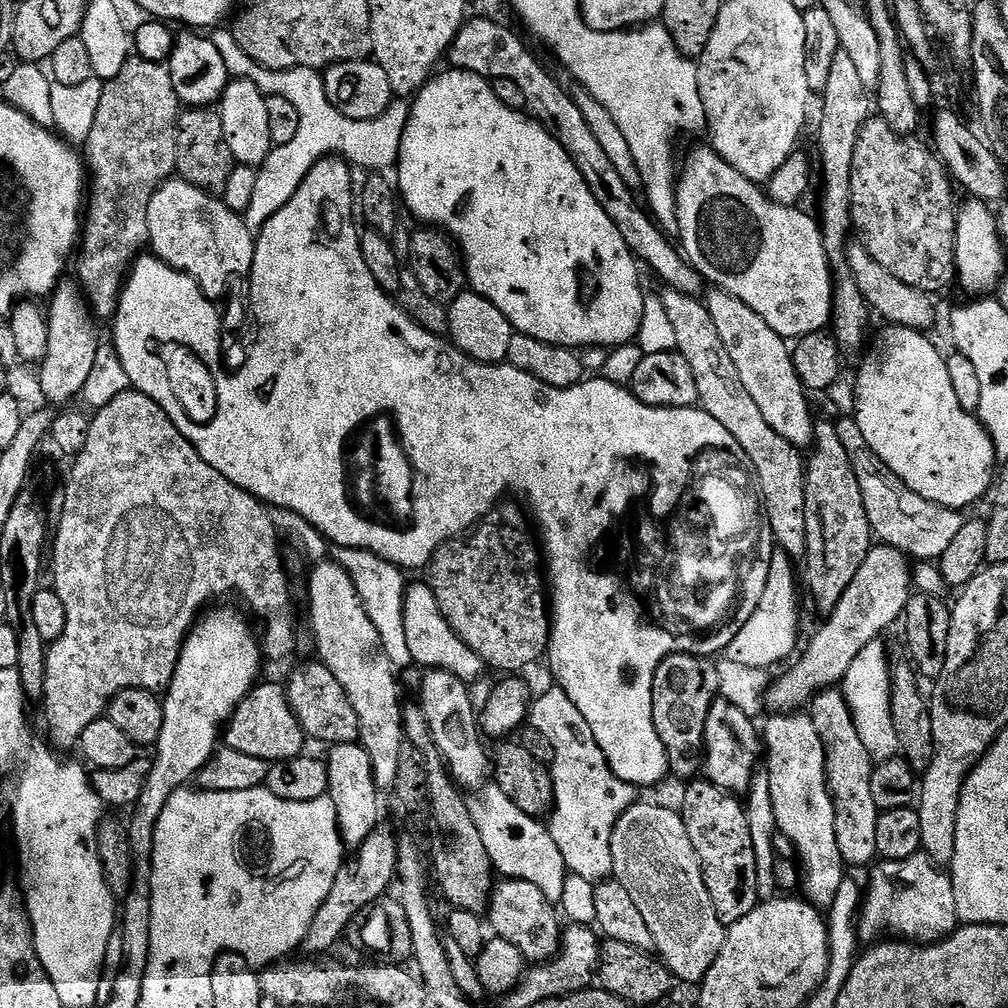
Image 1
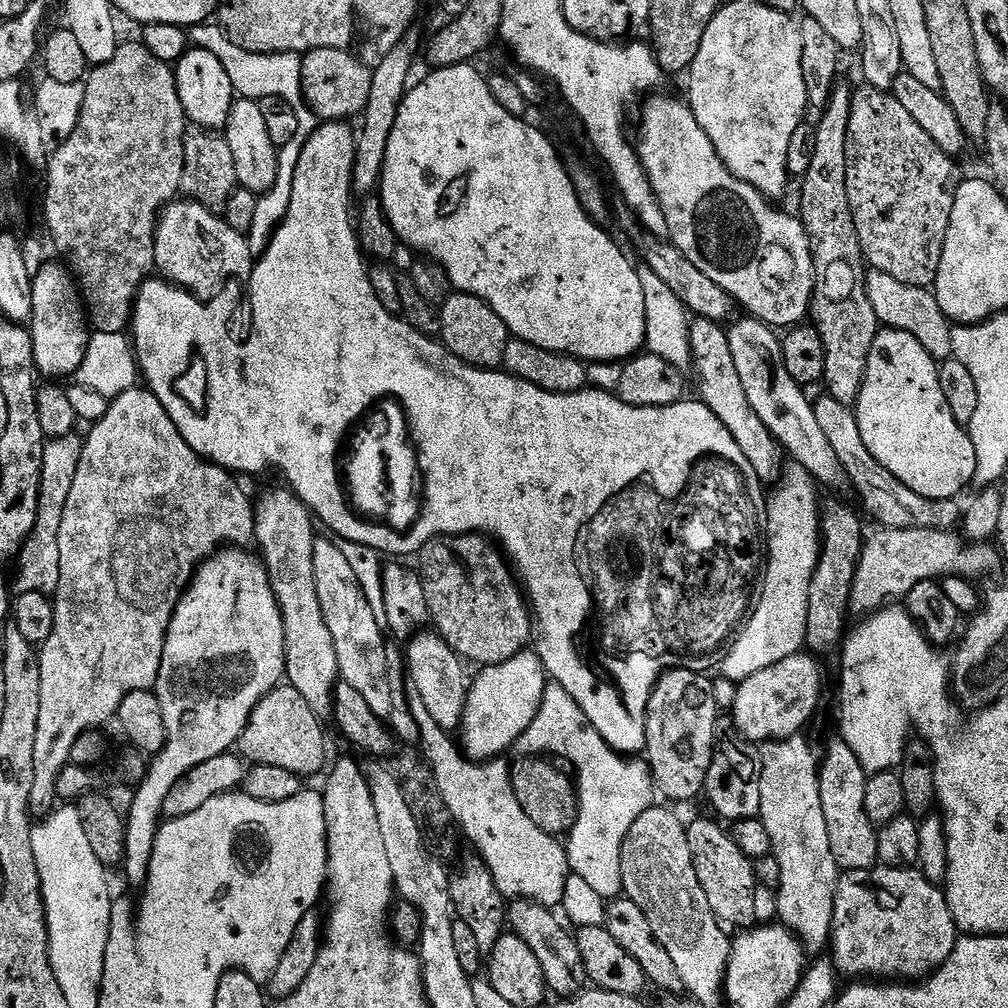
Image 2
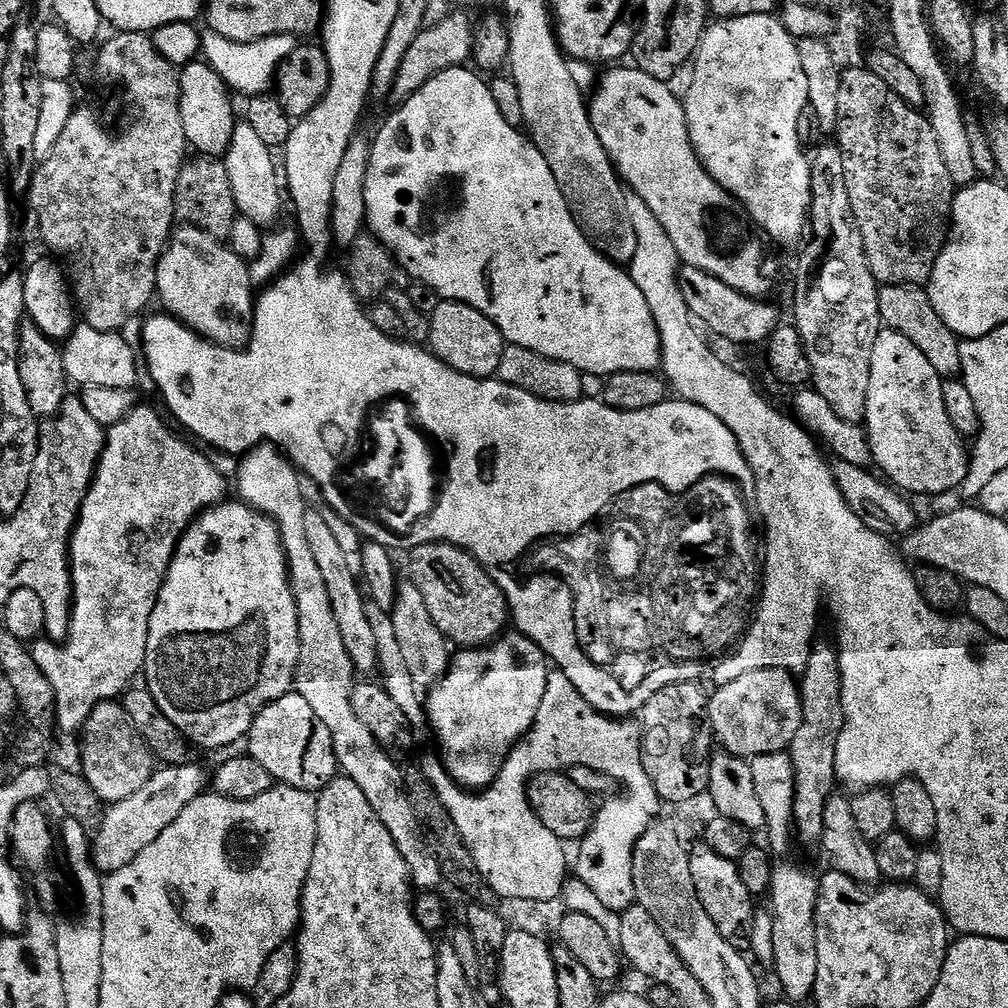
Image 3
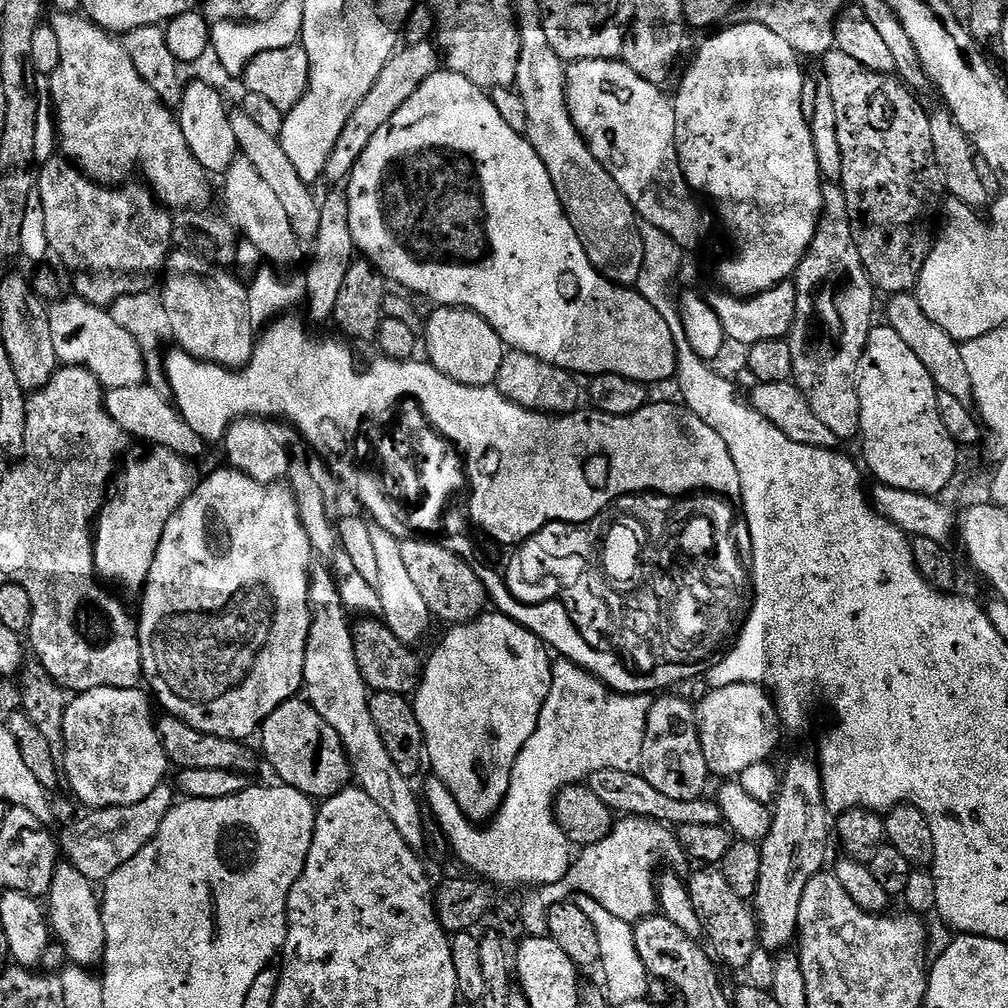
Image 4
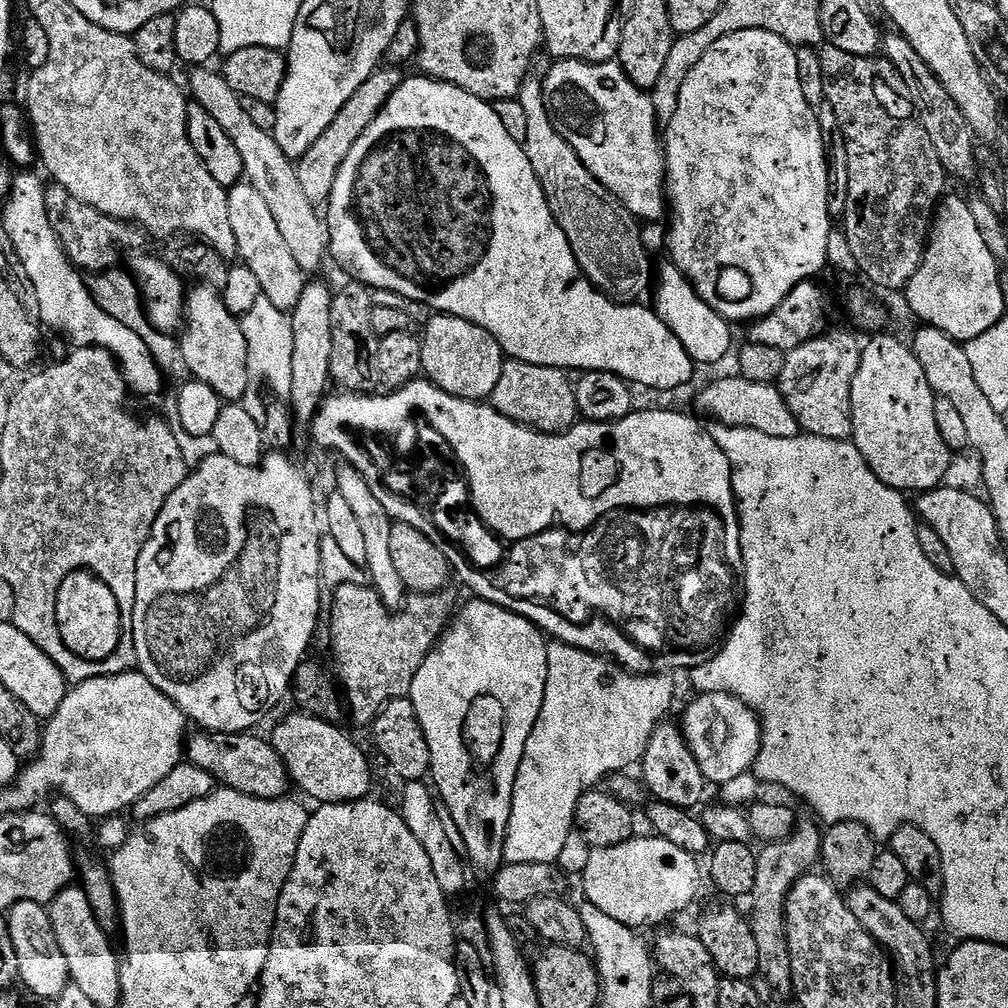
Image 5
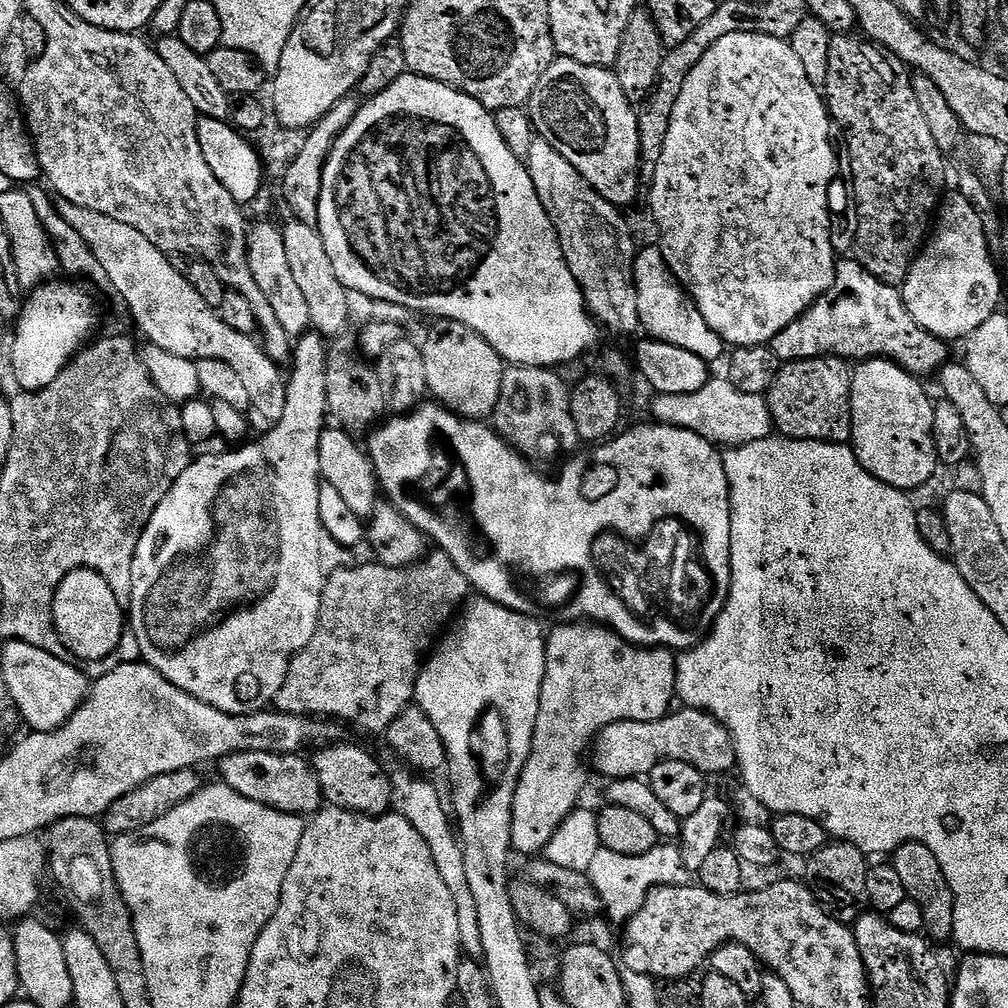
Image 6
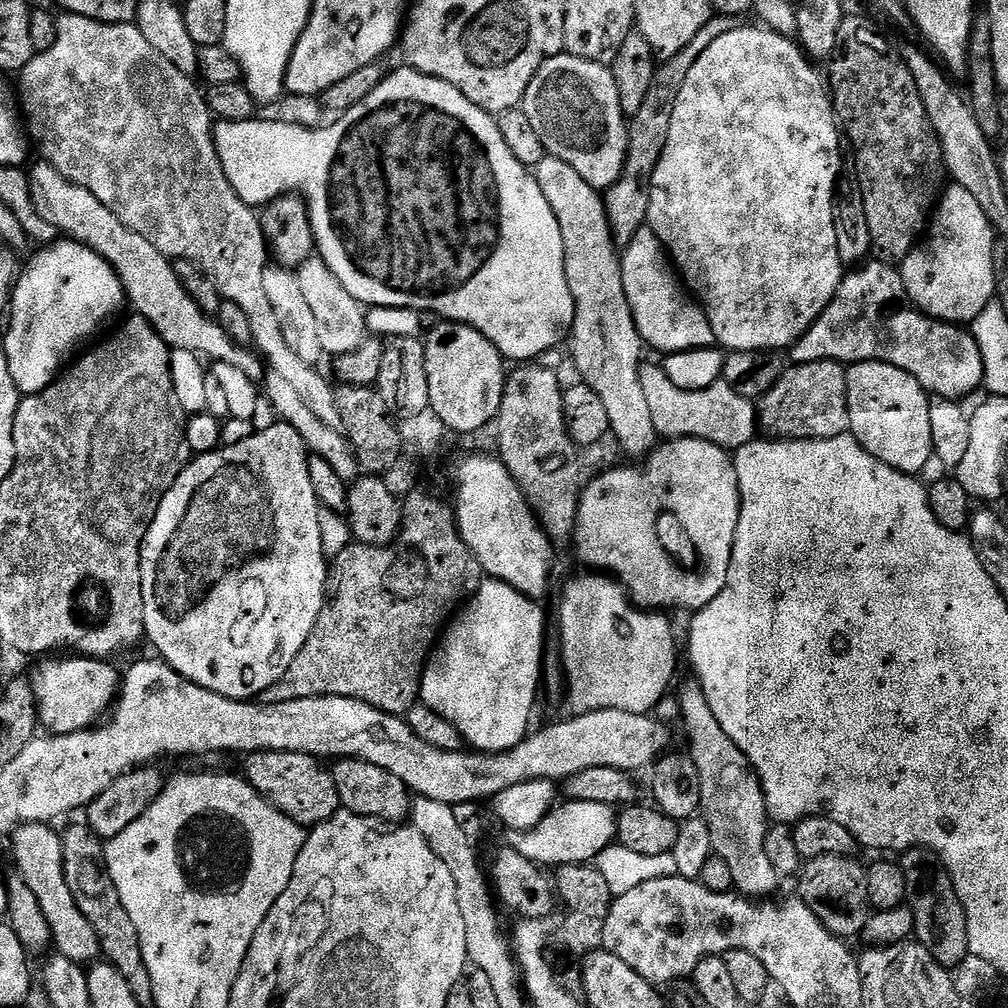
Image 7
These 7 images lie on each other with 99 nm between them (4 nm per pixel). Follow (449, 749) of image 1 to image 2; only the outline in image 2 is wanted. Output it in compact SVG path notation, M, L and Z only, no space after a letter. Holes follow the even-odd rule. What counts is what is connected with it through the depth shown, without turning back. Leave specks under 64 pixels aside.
M421 630L407 641L406 663L407 679L412 680L414 685L418 686L418 691L422 694L423 704L430 710L431 717L442 726L442 730L449 734L455 733L455 728L457 731L464 722L464 707L468 701L468 689L470 687L470 676L464 673L465 661L435 631Z

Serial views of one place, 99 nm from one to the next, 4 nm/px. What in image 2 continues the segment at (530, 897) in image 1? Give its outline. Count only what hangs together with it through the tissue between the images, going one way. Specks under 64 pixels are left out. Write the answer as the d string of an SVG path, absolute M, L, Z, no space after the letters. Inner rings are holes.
M513 899L508 904L508 924L511 931L530 950L534 950L534 956L538 962L542 962L544 982L549 993L560 998L576 996L579 992L589 987L590 981L586 974L586 966L582 962L582 954L578 954L578 942L571 931L564 929L565 921L555 916L556 912L546 905L536 904L532 900Z

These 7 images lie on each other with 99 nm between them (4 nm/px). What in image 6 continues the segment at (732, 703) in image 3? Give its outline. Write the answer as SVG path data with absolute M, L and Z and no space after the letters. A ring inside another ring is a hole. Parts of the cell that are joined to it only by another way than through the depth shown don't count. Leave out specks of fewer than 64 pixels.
M687 706L681 707L681 709L681 712L676 712L677 710L669 711L667 716L663 716L660 720L655 720L654 722L630 722L629 720L623 720L622 722L614 722L610 726L606 726L598 733L590 748L593 766L602 775L606 776L605 778L609 781L630 779L632 777L647 777L648 773L654 770L654 766L660 764L661 760L686 762L705 774L728 772L731 768L733 771L736 764L736 751L732 748L732 739L728 731L709 712L702 712L698 708L689 708Z

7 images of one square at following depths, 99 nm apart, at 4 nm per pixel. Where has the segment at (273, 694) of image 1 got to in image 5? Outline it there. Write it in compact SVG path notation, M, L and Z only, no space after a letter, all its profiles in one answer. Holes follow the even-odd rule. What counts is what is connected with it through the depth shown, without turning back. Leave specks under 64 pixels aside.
M296 710L293 716L288 716L270 735L270 742L282 762L288 768L288 774L293 785L296 784L309 796L321 804L349 804L355 800L363 800L372 788L372 768L368 765L368 756L340 729L339 723L324 720L321 716L311 715L303 710Z

